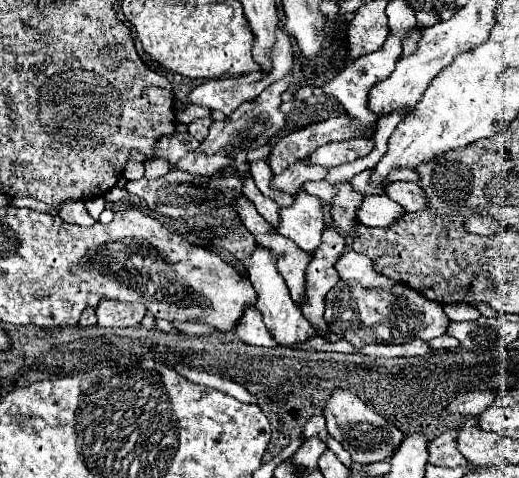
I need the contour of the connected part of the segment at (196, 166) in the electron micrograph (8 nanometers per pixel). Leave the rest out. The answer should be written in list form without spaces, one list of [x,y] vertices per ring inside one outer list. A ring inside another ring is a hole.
[[[290,76],[270,84],[260,94],[260,98],[256,98],[254,102],[244,102],[242,106],[238,106],[238,110],[232,112],[226,122],[212,122],[208,138],[196,150],[188,152],[176,164],[174,170],[182,170],[182,172],[188,172],[188,174],[194,174],[194,176],[196,174],[218,174],[218,170],[224,170],[224,168],[238,166],[238,164],[246,162],[246,154],[254,146],[268,144],[270,136],[274,136],[284,126],[284,114],[280,112],[280,102],[282,102],[280,96],[288,88],[288,84],[290,84]]]

